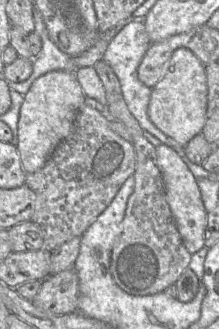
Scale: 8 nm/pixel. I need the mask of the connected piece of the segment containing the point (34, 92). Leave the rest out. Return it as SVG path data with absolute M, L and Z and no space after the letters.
M55 70L38 77L23 95L18 121L17 149L26 174L42 168L55 148L74 130L77 114L86 96L75 72Z

